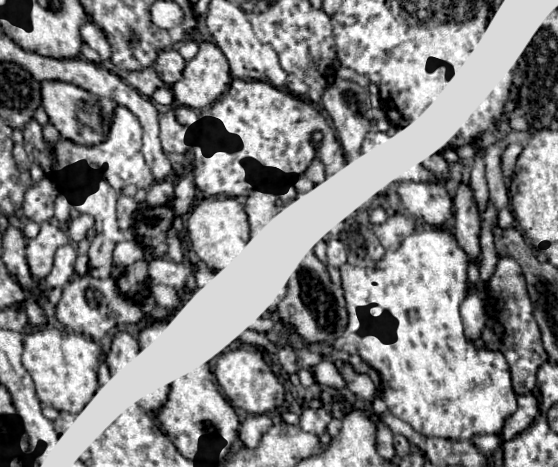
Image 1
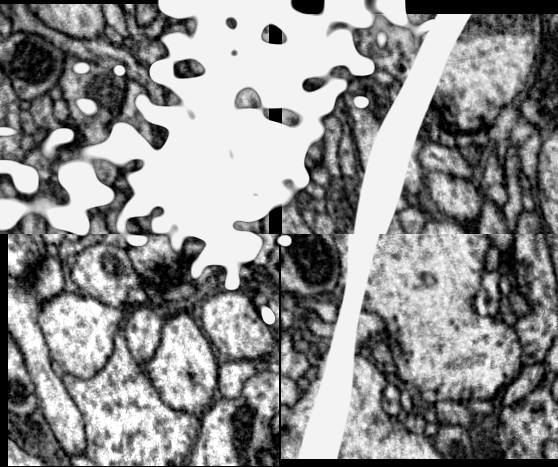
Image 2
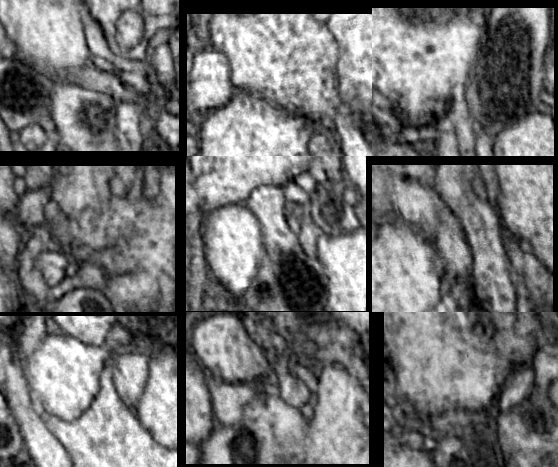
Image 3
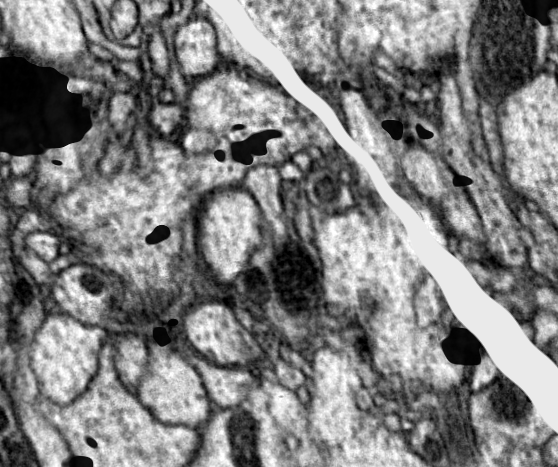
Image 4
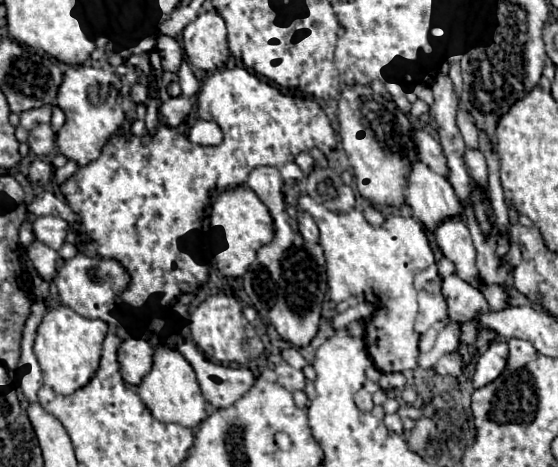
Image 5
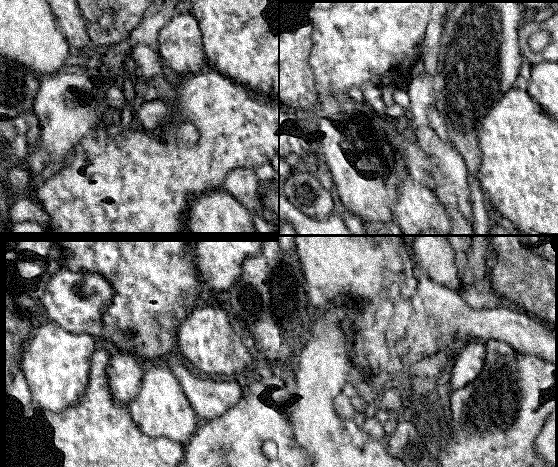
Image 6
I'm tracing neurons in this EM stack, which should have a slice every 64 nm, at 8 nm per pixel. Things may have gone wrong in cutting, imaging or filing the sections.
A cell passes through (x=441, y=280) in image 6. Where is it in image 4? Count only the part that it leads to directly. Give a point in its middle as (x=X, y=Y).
(x=461, y=216)

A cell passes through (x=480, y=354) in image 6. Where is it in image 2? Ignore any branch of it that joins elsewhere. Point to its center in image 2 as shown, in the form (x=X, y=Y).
(x=529, y=380)

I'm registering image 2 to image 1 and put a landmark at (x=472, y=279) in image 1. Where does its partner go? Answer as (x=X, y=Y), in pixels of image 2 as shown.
(x=495, y=249)

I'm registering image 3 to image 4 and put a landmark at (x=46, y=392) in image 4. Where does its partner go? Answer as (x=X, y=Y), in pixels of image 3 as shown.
(x=51, y=411)

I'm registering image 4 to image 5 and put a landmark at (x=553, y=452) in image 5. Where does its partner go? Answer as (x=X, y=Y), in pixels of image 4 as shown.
(x=549, y=454)

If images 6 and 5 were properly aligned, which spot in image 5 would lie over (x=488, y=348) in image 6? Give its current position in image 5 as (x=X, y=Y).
(x=510, y=347)

